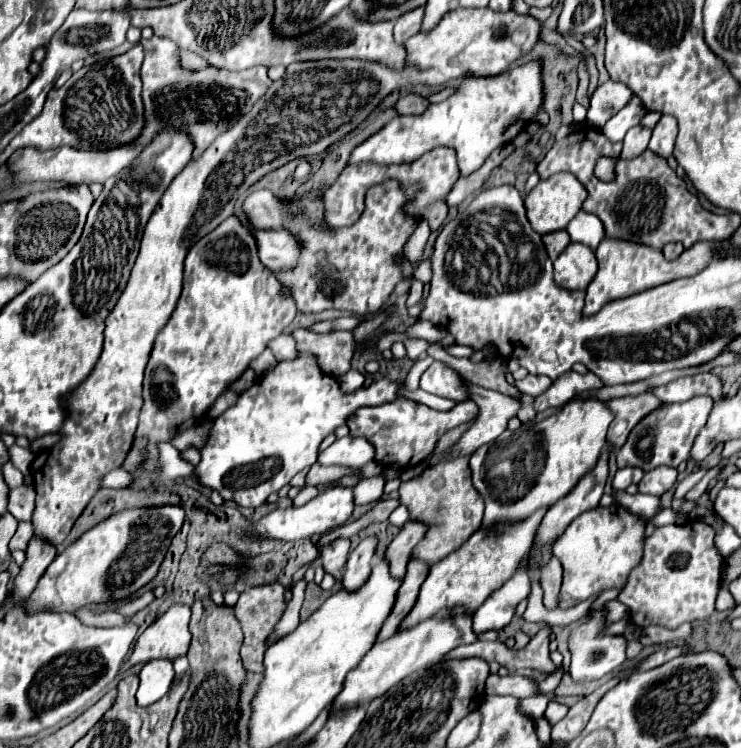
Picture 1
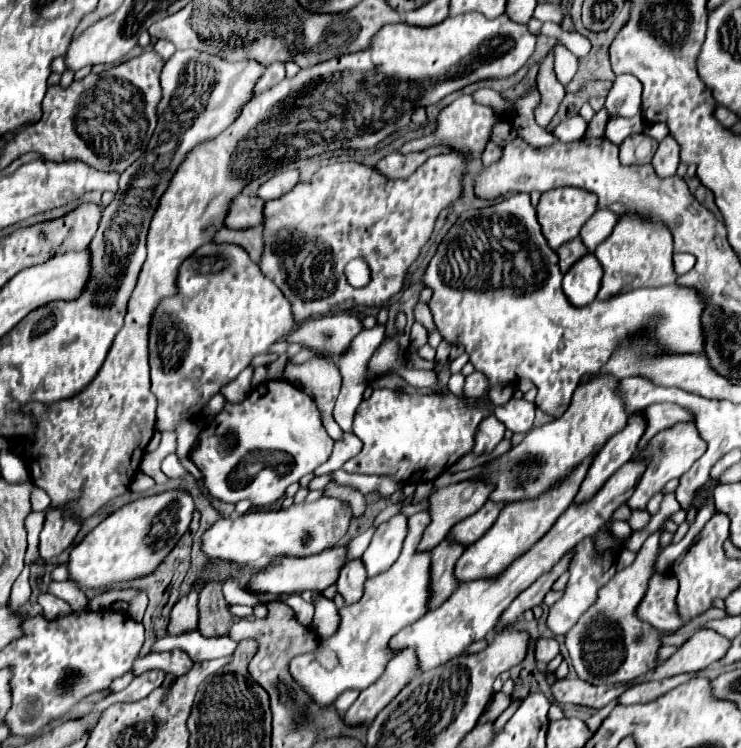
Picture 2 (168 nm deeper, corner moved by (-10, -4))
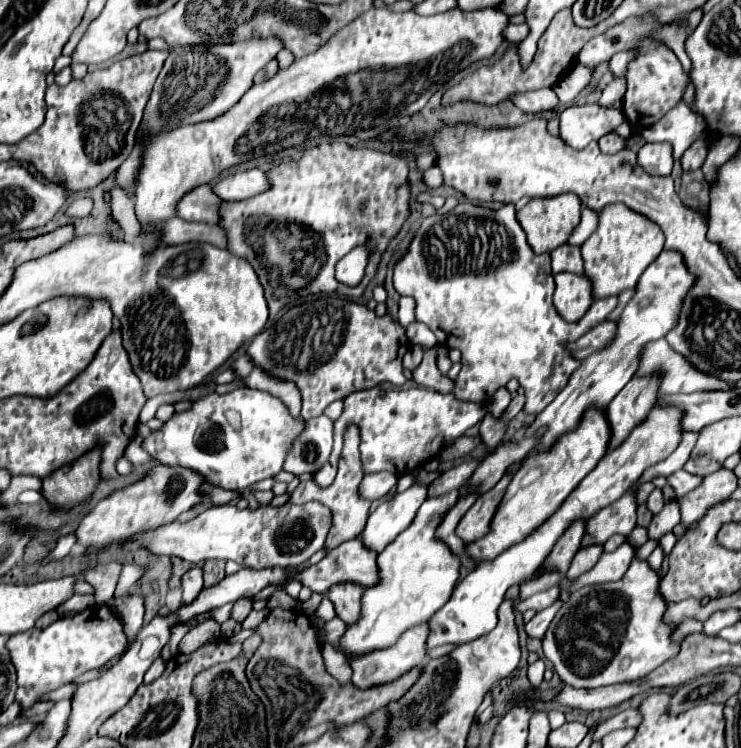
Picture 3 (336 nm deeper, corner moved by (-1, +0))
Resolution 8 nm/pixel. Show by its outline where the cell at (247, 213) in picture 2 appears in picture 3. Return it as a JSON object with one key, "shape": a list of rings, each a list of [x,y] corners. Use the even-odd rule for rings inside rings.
{"shape":[[[197,186],[187,192],[177,204],[177,216],[187,222],[217,224],[221,200],[211,192],[211,186]]]}

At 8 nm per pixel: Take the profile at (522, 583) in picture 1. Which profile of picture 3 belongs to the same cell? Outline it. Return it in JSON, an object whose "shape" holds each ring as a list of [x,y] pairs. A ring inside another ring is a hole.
{"shape":[[[575,520],[569,524],[569,528],[565,530],[565,534],[557,540],[557,544],[553,546],[551,554],[547,556],[547,562],[545,566],[551,568],[551,570],[557,570],[561,574],[567,572],[573,556],[577,554],[579,550],[579,544],[581,544],[581,538],[585,534],[585,520]]]}

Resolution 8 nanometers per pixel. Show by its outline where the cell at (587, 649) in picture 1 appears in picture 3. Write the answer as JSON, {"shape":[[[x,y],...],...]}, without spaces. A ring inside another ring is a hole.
{"shape":[[[633,558],[629,570],[621,580],[583,586],[571,594],[571,598],[559,608],[557,616],[545,632],[545,658],[553,662],[553,668],[559,674],[561,682],[571,688],[591,690],[599,686],[611,686],[645,678],[649,672],[653,672],[679,652],[679,644],[671,642],[671,636],[677,630],[677,626],[667,624],[663,620],[665,610],[667,604],[659,596],[659,576],[647,566],[647,562]]]}

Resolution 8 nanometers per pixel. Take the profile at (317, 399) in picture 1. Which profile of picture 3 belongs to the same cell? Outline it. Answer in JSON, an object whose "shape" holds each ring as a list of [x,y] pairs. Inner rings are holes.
{"shape":[[[239,388],[229,394],[207,394],[199,400],[193,400],[189,410],[175,412],[157,432],[143,438],[141,446],[153,460],[165,466],[185,466],[203,474],[205,480],[213,486],[221,486],[225,490],[237,490],[237,488],[247,488],[259,480],[271,478],[277,472],[281,472],[291,442],[299,436],[303,428],[305,428],[303,420],[299,418],[295,420],[279,398],[261,390]]]}

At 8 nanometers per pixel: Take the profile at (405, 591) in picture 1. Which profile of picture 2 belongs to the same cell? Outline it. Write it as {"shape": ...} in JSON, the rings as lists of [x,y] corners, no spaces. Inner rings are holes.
{"shape":[[[448,540],[440,542],[432,552],[432,564],[430,564],[430,610],[438,608],[442,600],[448,600],[448,596],[458,588],[458,582],[454,578],[454,564],[462,556],[464,546],[452,544]]]}

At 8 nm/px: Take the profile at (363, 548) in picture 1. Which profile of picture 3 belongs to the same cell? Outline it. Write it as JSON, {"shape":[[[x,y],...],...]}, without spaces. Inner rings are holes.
{"shape":[[[413,482],[403,494],[395,494],[391,500],[377,506],[361,534],[363,544],[369,550],[381,552],[399,532],[403,532],[415,518],[419,506],[427,500],[427,486]]]}

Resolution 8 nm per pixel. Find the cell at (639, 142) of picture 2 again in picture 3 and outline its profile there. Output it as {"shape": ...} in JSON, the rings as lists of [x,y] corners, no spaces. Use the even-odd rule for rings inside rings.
{"shape":[[[609,132],[609,134],[605,134],[605,136],[599,140],[599,148],[601,148],[601,152],[605,152],[605,154],[613,154],[613,152],[619,152],[619,150],[625,148],[625,140],[619,138],[617,134]]]}

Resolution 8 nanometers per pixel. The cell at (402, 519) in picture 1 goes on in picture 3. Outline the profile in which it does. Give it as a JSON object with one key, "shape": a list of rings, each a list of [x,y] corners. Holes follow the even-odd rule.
{"shape":[[[451,490],[447,494],[439,494],[439,496],[431,496],[423,502],[423,506],[419,508],[415,520],[411,522],[411,526],[407,530],[403,530],[393,542],[389,542],[385,546],[385,550],[377,556],[377,566],[379,566],[379,578],[381,582],[373,588],[367,588],[363,594],[363,618],[355,624],[349,626],[345,636],[343,636],[343,648],[349,654],[367,654],[373,652],[377,648],[387,648],[391,644],[395,644],[395,640],[411,626],[423,624],[427,622],[451,596],[457,580],[459,580],[459,568],[461,568],[461,560],[457,554],[453,554],[449,548],[445,548],[445,542],[435,538],[435,530],[441,524],[445,512],[449,512],[449,508],[453,508],[453,504],[457,502],[459,492]]]}

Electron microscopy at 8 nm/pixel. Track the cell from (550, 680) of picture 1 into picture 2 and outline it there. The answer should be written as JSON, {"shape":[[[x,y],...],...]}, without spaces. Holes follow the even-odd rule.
{"shape":[[[523,699],[513,700],[510,706],[497,718],[495,721],[494,728],[496,728],[496,732],[500,732],[500,730],[504,727],[506,722],[512,717],[516,709],[522,703]]]}

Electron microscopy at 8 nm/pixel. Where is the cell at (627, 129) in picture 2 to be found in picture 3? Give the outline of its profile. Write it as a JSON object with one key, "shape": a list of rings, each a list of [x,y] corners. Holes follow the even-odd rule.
{"shape":[[[599,104],[569,106],[559,116],[559,138],[573,148],[585,148],[591,140],[599,140],[625,120],[617,108]]]}

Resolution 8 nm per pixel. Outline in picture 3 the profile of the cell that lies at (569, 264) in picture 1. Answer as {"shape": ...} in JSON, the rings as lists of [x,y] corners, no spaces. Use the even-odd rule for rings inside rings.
{"shape":[[[561,272],[555,274],[555,308],[567,322],[577,322],[593,304],[591,282],[585,276]]]}

